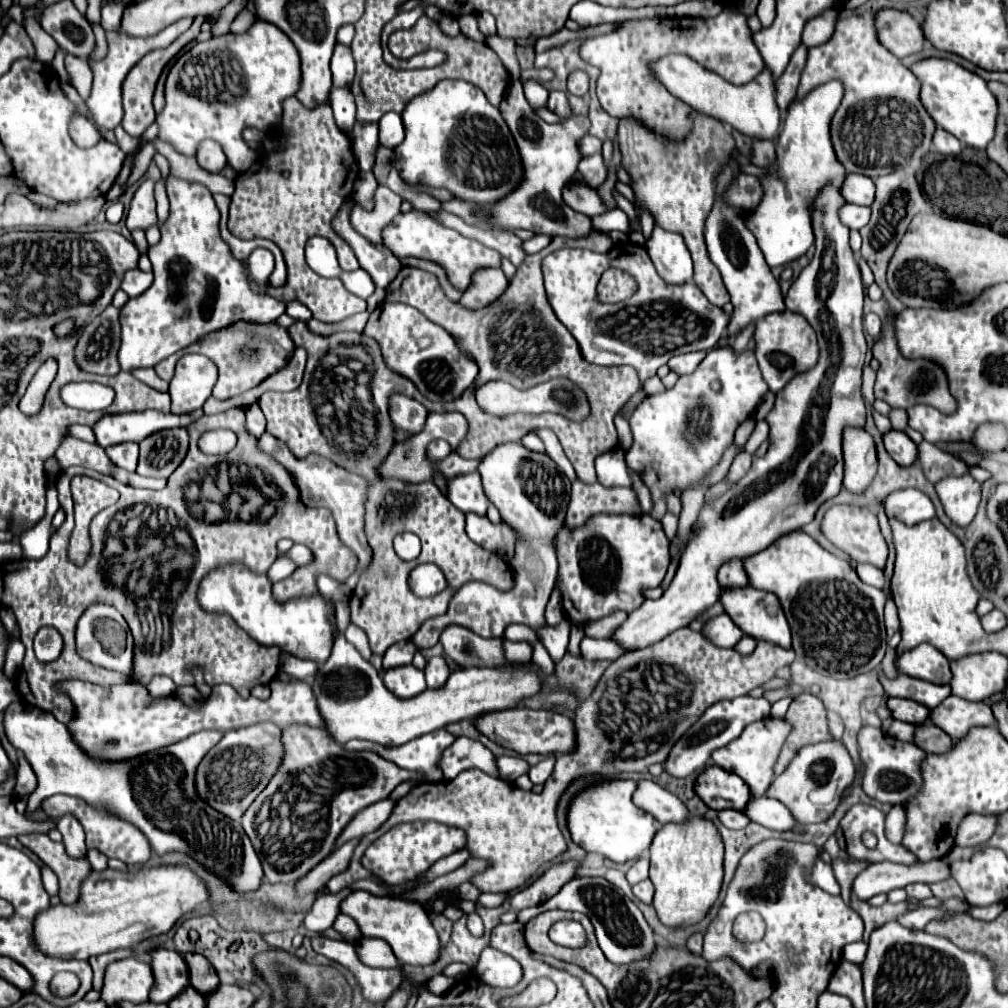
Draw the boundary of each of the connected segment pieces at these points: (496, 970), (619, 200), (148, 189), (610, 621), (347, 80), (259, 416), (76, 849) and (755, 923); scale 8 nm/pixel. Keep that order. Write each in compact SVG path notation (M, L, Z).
M485 949L473 971L493 987L513 987L523 977L521 965L495 949Z
M614 191L613 194L616 200L617 207L623 210L631 221L635 221L637 218L637 213L633 207L633 204L618 191Z
M143 181L141 187L137 189L129 213L127 213L127 229L143 229L147 231L151 225L157 223L157 213L155 213L155 197L153 197L153 181Z
M615 611L603 619L589 621L585 623L585 635L593 639L609 639L611 631L615 631L615 627L619 627L619 623L623 623L625 619L627 619L625 611Z
M337 43L331 59L331 71L333 71L333 87L349 87L355 77L355 63L351 49Z
M255 403L253 409L247 407L245 413L247 413L247 429L249 429L255 437L261 437L261 433L265 431L265 415L263 415L263 411L261 411L259 405Z
M65 815L57 821L57 829L63 835L63 845L69 857L83 859L85 857L85 835L81 823L73 815Z
M751 911L751 913L743 913L735 919L733 925L733 935L737 941L745 943L745 941L759 941L765 933L765 923L761 919L759 913Z

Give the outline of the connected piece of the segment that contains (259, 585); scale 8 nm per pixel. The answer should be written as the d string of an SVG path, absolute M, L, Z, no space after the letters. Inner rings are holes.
M229 565L209 573L201 581L199 603L205 611L231 615L235 623L261 645L275 645L299 659L311 659L319 665L325 663L327 655L331 653L333 629L329 623L329 613L333 611L333 605L327 605L327 601L319 595L291 599L281 605L273 599L271 581L267 575L255 575L243 565Z

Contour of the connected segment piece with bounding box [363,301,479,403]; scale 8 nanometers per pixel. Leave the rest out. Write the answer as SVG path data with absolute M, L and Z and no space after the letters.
M393 301L383 303L371 313L363 333L377 339L387 367L409 377L429 401L455 401L467 387L473 385L479 373L477 365L459 353L453 337L411 305Z

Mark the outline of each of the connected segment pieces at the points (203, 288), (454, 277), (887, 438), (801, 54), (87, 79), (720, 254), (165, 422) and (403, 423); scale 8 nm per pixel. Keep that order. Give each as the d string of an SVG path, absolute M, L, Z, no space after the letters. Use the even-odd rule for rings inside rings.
M171 175L165 179L165 185L171 203L169 217L159 225L159 247L149 247L155 281L143 295L125 303L121 309L121 325L119 309L109 305L81 331L75 359L79 367L89 373L117 375L121 369L131 371L137 367L151 367L211 331L237 321L265 325L285 313L283 301L253 293L247 283L247 272L253 281L267 283L273 271L271 251L257 248L246 264L237 261L219 235L219 209L211 191L201 183L191 183Z
M411 209L409 213L399 213L389 225L383 227L381 233L383 233L381 235L383 245L387 249L391 249L395 253L395 257L419 257L419 259L431 259L431 261L441 263L445 267L451 283L461 291L465 291L469 287L473 271L483 269L483 267L499 267L497 251L481 245L479 241L467 239L453 229L439 225L437 221L429 219L429 215L425 215L423 211Z
M891 429L891 431L883 433L883 443L895 463L907 467L917 461L917 445L903 431Z
M799 47L787 69L783 71L783 75L777 79L775 83L775 101L777 101L777 107L781 111L781 115L785 115L785 111L789 109L791 101L795 99L795 93L797 93L797 85L799 85L799 79L801 79L801 71L803 71L803 65L805 65L805 59L807 59L807 47Z
M65 55L65 67L73 79L73 87L79 91L83 99L87 99L91 93L91 75L93 75L87 61L75 55Z
M731 161L719 173L715 207L711 209L711 215L707 217L707 223L705 223L705 241L707 241L711 261L719 267L725 287L731 295L731 303L735 307L731 321L727 325L727 335L731 335L731 337L735 337L747 325L753 325L755 321L763 319L765 315L786 309L779 281L773 277L771 269L767 267L763 253L757 247L755 237L751 235L751 231L747 231L747 227L739 215L739 209L729 207L727 203L721 201L721 193L729 187L729 183L735 179L737 173L739 173L739 169L737 169L735 161Z
M195 409L185 415L161 413L161 411L141 411L141 413L119 413L119 415L103 415L95 425L95 443L99 447L109 447L125 441L143 441L155 431L171 429L171 427L187 427L203 415L201 409Z
M395 393L389 397L389 417L395 427L411 435L417 435L423 429L427 409L419 401L405 397L401 393Z

